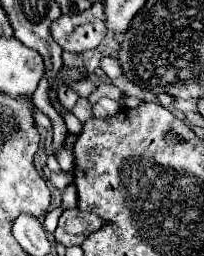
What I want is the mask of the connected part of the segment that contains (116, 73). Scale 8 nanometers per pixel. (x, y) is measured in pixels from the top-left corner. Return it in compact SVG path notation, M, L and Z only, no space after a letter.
M103 58L103 62L101 62L101 68L105 70L105 74L107 74L111 80L115 80L115 78L119 78L119 76L123 74L121 66L119 66L115 60L111 60L111 58Z

